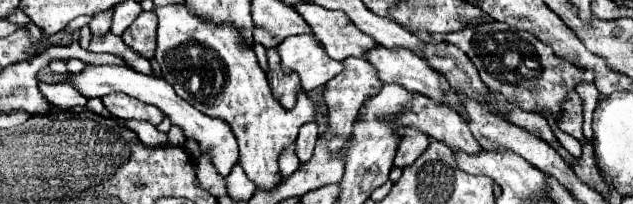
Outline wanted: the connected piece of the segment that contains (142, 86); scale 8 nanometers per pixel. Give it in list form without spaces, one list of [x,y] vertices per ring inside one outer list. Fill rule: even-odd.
[[[86,65],[84,71],[80,73],[68,73],[66,81],[68,85],[72,85],[74,89],[78,89],[84,97],[102,97],[108,95],[112,91],[122,91],[126,95],[132,95],[144,103],[156,105],[160,111],[164,111],[164,115],[170,117],[170,121],[174,125],[180,125],[186,137],[192,137],[200,143],[200,149],[212,155],[214,167],[218,169],[220,175],[228,175],[232,165],[238,161],[238,141],[234,139],[234,133],[230,129],[230,125],[222,119],[214,119],[204,115],[202,111],[198,111],[196,107],[192,107],[190,103],[186,103],[184,99],[180,99],[174,89],[170,87],[170,83],[162,77],[154,77],[154,75],[144,75],[134,71],[132,67],[118,67],[118,65]]]

